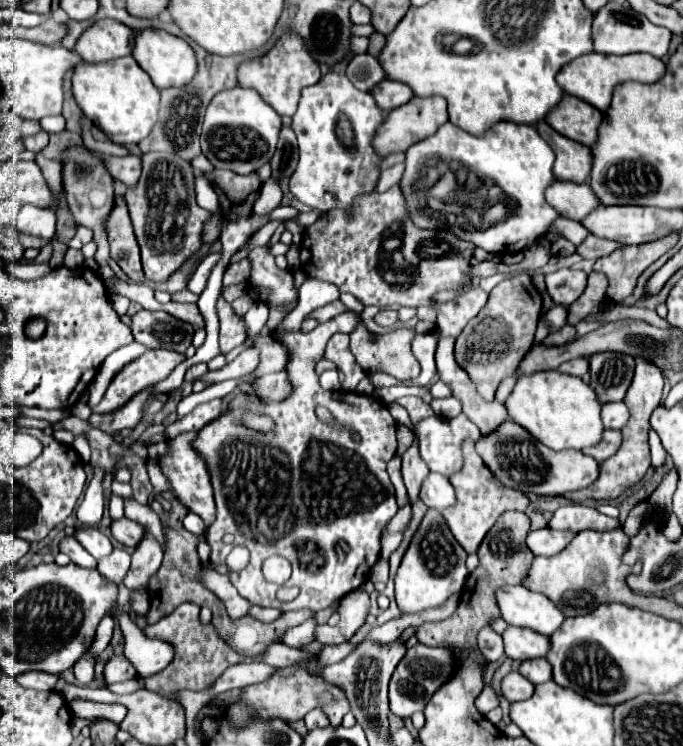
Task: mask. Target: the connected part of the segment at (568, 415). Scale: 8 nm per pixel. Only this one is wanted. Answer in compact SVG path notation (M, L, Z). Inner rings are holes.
M558 370L524 374L506 400L510 420L526 428L536 440L552 450L584 450L602 442L602 404L594 390L578 376L566 376Z

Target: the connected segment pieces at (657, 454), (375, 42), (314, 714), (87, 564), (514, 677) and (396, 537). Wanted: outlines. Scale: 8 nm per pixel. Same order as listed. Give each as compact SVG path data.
M650 430L650 452L652 452L652 468L662 466L666 454L664 454L660 438L658 438L658 434L654 434L654 430Z
M374 32L374 34L370 36L370 48L368 48L368 54L378 56L380 50L382 50L384 46L386 46L386 36L380 34L380 32Z
M312 710L312 712L308 712L306 714L306 718L304 718L304 722L306 722L306 728L308 730L314 730L314 728L324 728L324 726L328 726L330 722L328 722L328 718L324 716L324 712L322 710Z
M74 536L64 538L60 542L60 552L68 554L72 558L72 562L78 564L78 566L82 566L82 568L90 568L90 570L96 568L96 560L86 552L86 548Z
M510 672L504 680L502 680L502 694L510 700L510 702L520 702L526 698L532 698L534 694L534 684L528 682L526 678L522 678L518 672Z
M406 528L400 530L400 532L394 532L394 534L384 534L384 536L382 536L382 558L384 558L384 560L390 560L390 556L396 552L396 548L398 548L400 542L402 542L400 534L404 534L404 532L406 532Z

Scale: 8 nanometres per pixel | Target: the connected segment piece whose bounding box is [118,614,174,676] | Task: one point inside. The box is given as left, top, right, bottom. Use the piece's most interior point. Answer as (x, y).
(150, 655)

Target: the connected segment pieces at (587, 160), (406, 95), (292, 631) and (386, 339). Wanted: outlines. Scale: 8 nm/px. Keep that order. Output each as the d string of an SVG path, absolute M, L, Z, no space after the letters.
M538 122L536 130L556 154L556 162L554 162L556 178L584 184L592 172L592 150L588 146L582 146L580 142L572 142L564 138L556 130L552 130L546 122Z
M388 78L384 82L380 82L380 86L374 86L374 90L370 90L370 92L376 98L376 102L380 102L380 108L386 112L410 102L414 96L410 86L406 86L402 82L388 80Z
M310 618L310 622L306 622L306 624L300 624L296 628L288 628L282 634L280 642L286 644L286 646L302 648L302 646L306 646L306 644L310 644L314 640L314 630L316 630L316 622L314 622L314 618Z
M418 322L416 326L416 332L414 330L406 330L406 328L398 328L394 332L388 332L388 334L372 334L366 330L364 324L360 324L352 334L350 334L350 350L356 358L356 362L362 366L364 372L376 372L376 370L382 370L398 380L410 380L410 378L416 378L420 374L420 364L418 360L414 358L412 350L410 350L410 342L416 334L420 332L432 332L434 330L434 324L428 324L428 322Z

